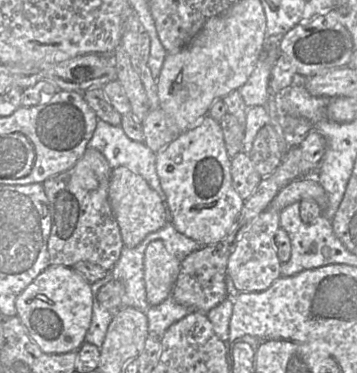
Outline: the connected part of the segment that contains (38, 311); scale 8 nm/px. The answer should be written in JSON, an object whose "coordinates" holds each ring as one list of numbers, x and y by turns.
{"coordinates":[[49,266,16,299,17,316,31,339,46,354,77,351,85,343,92,319,94,296,91,284,74,268]]}

